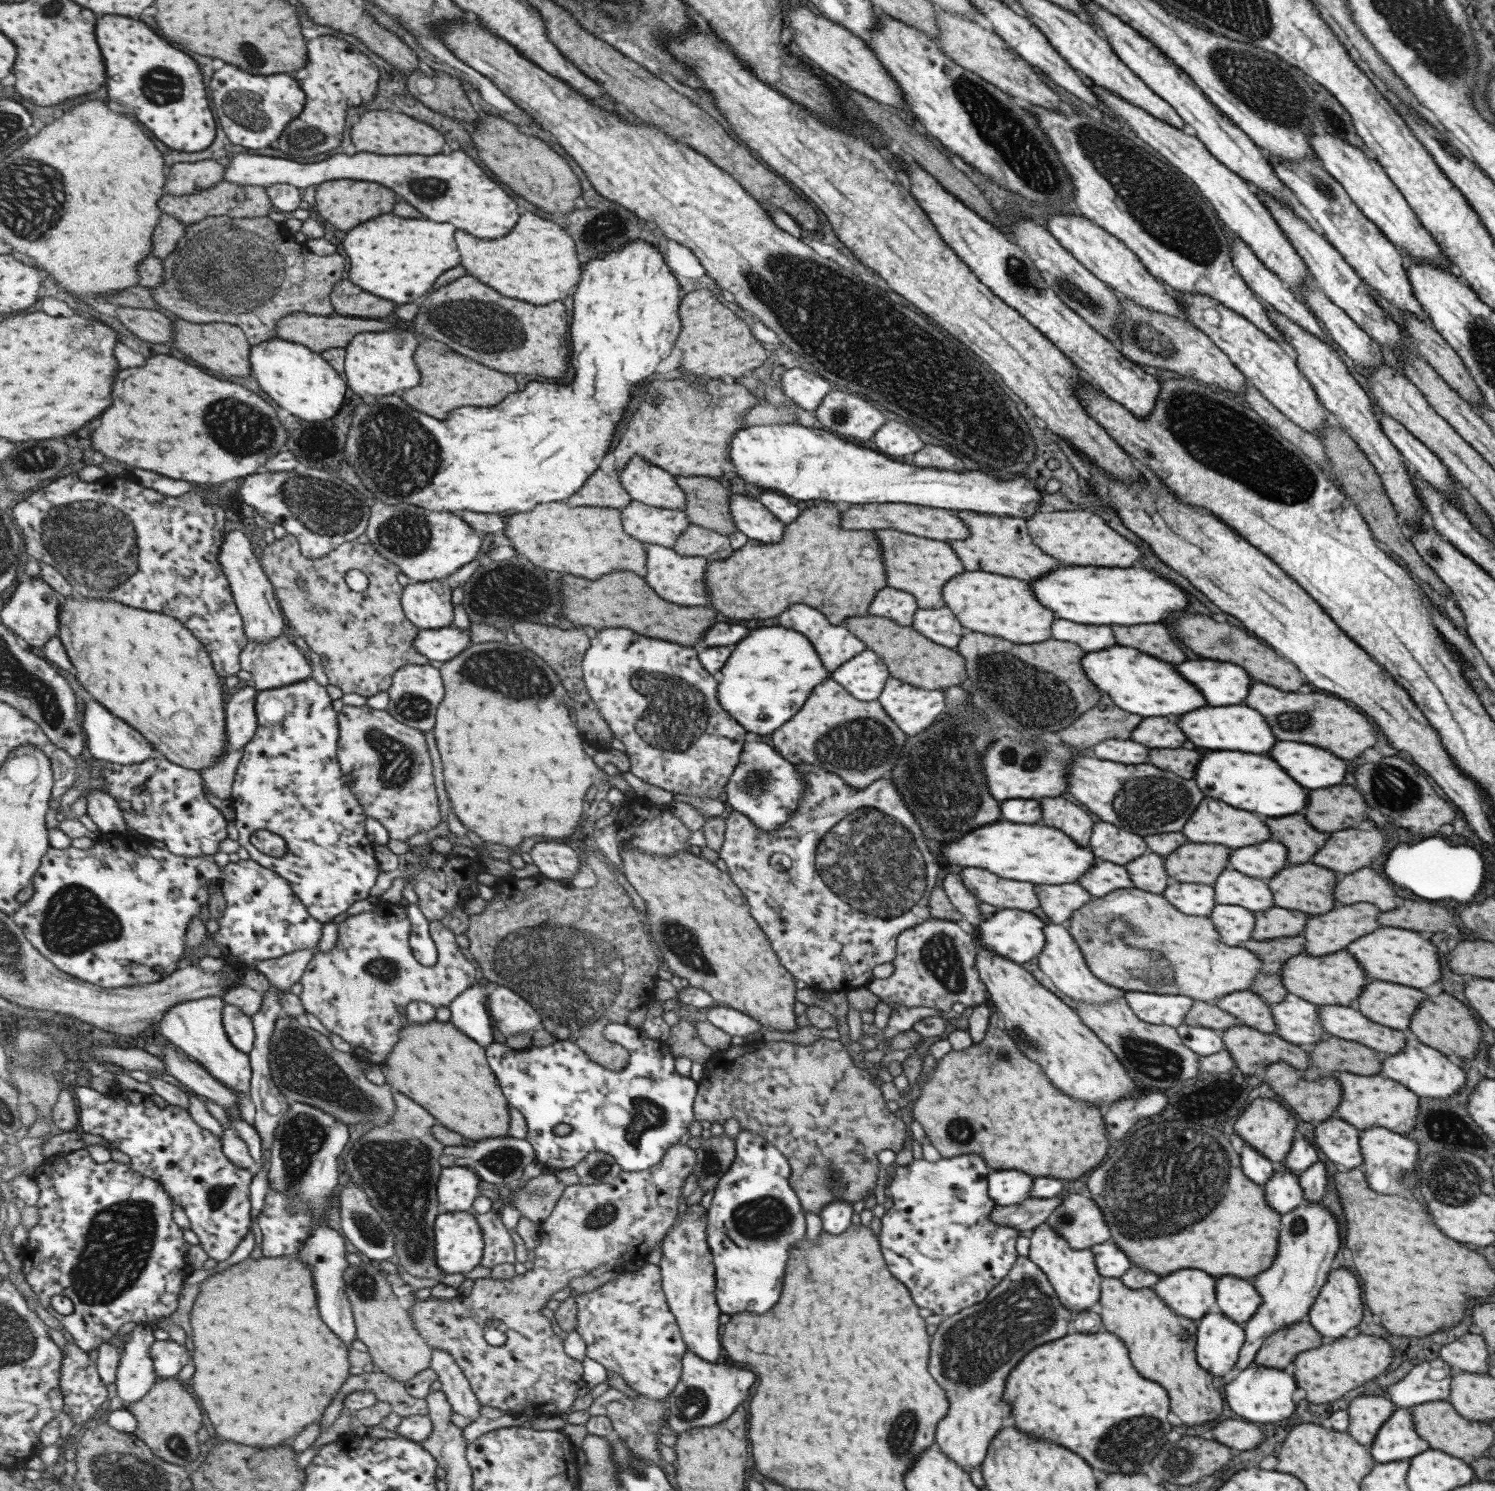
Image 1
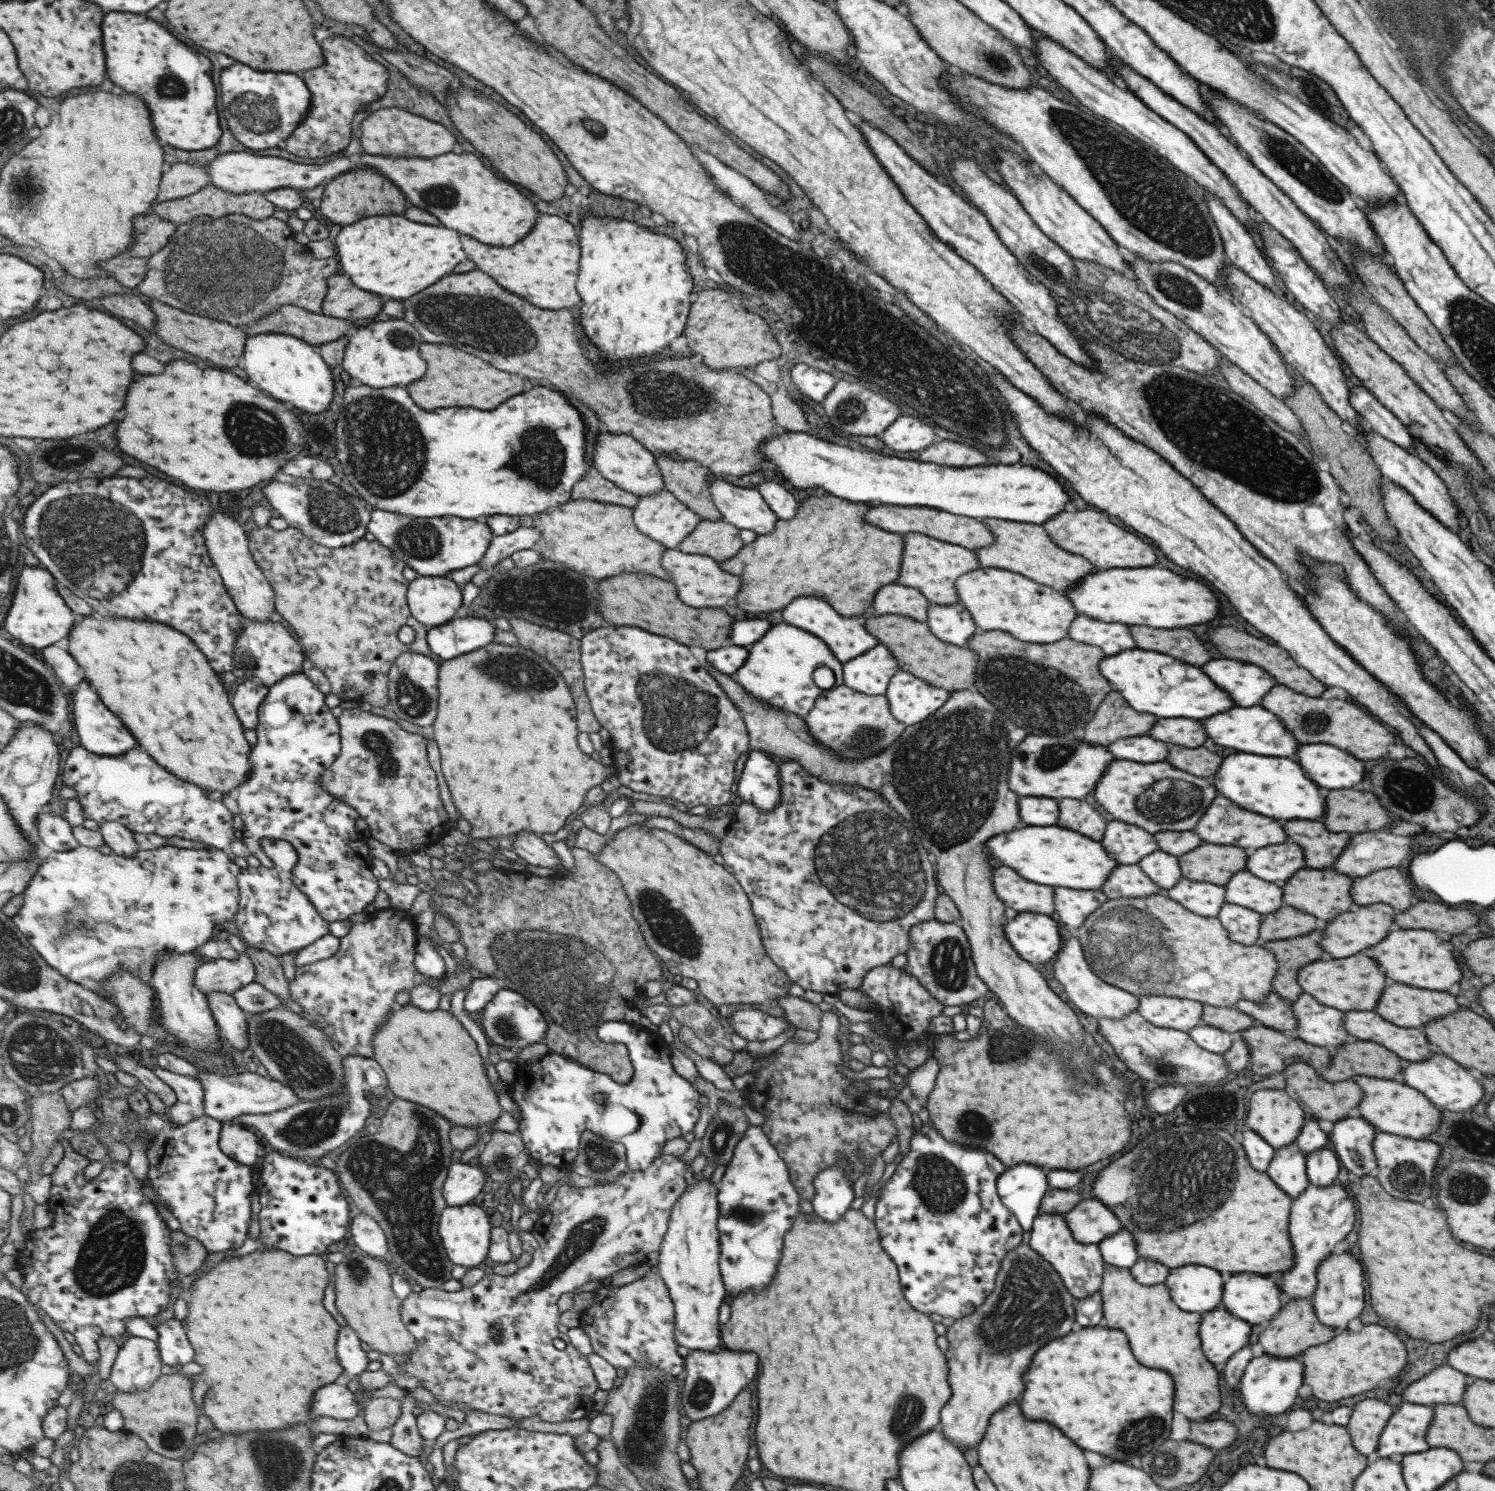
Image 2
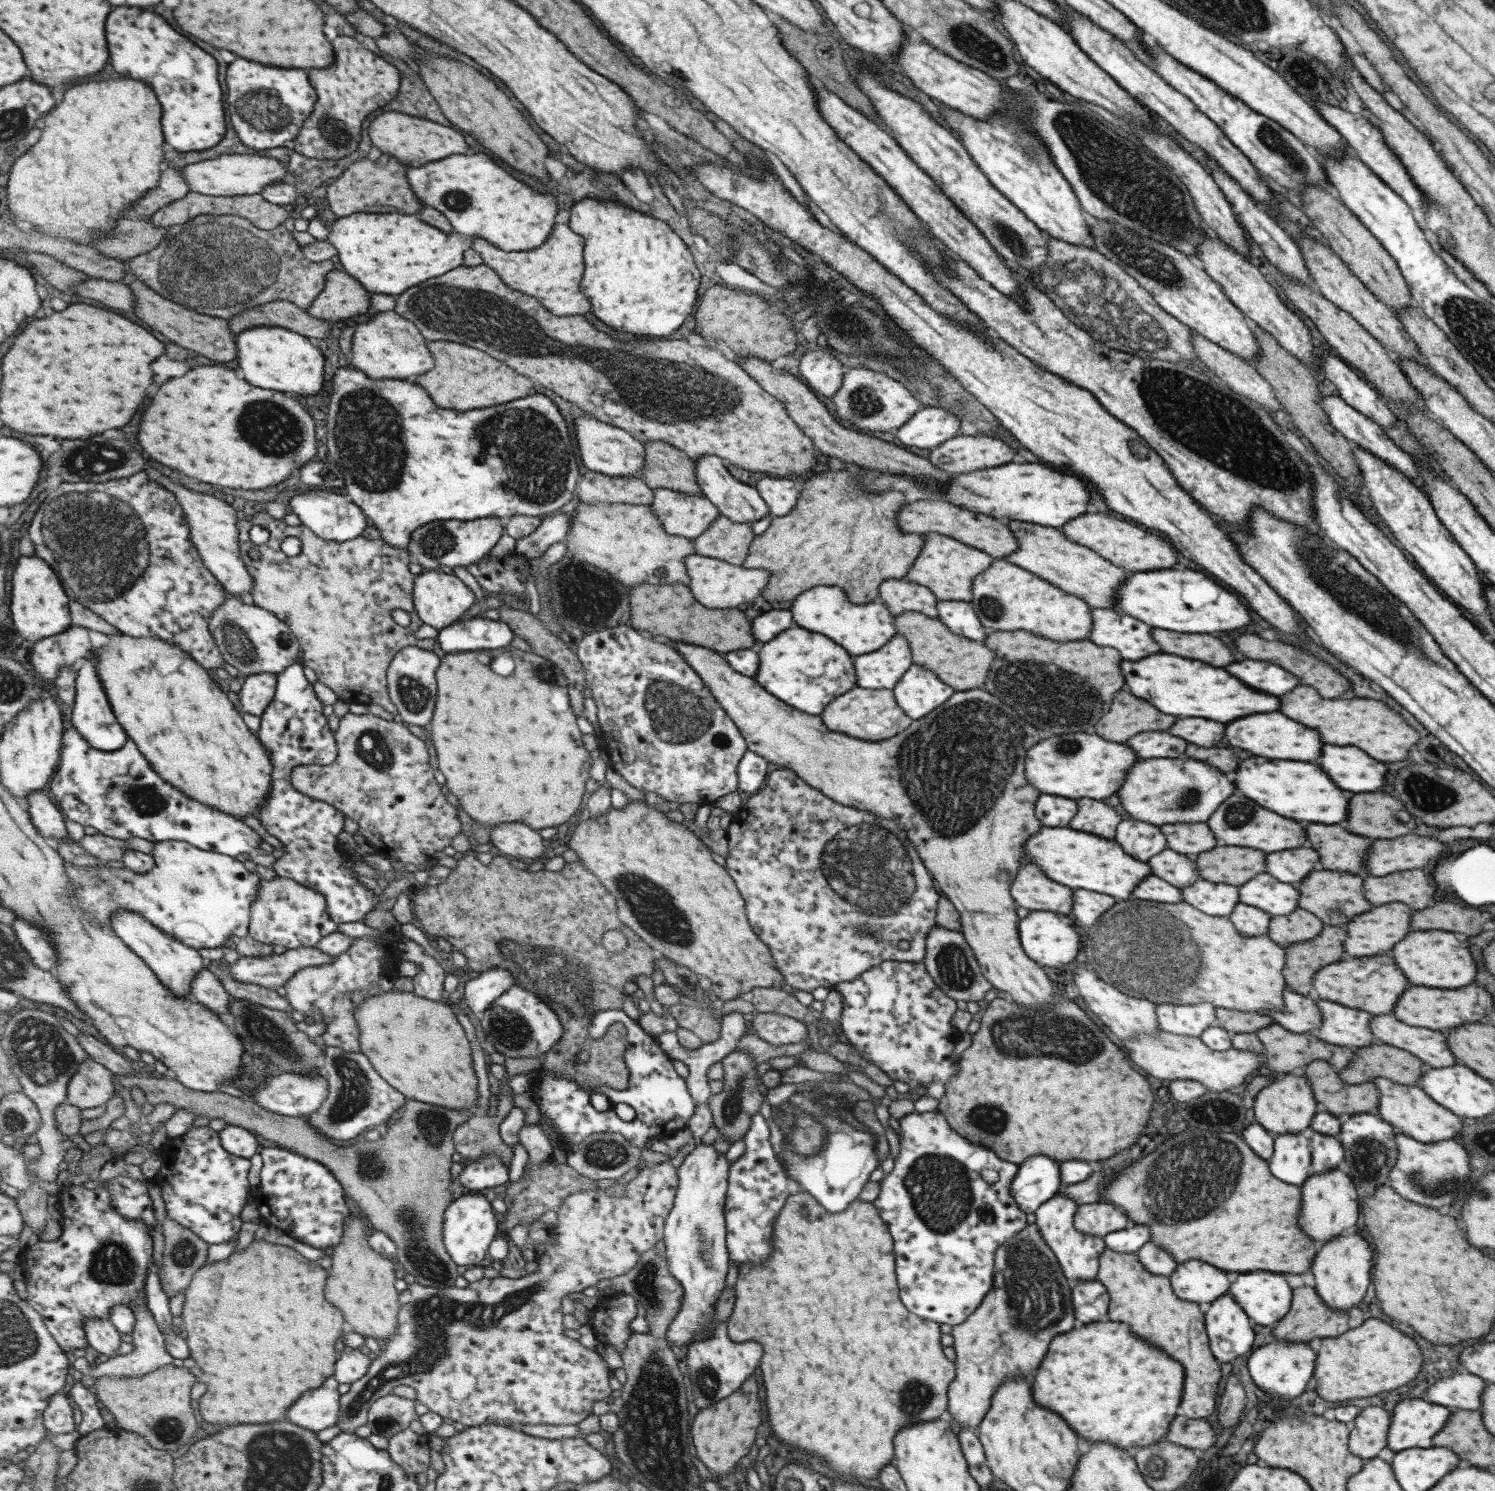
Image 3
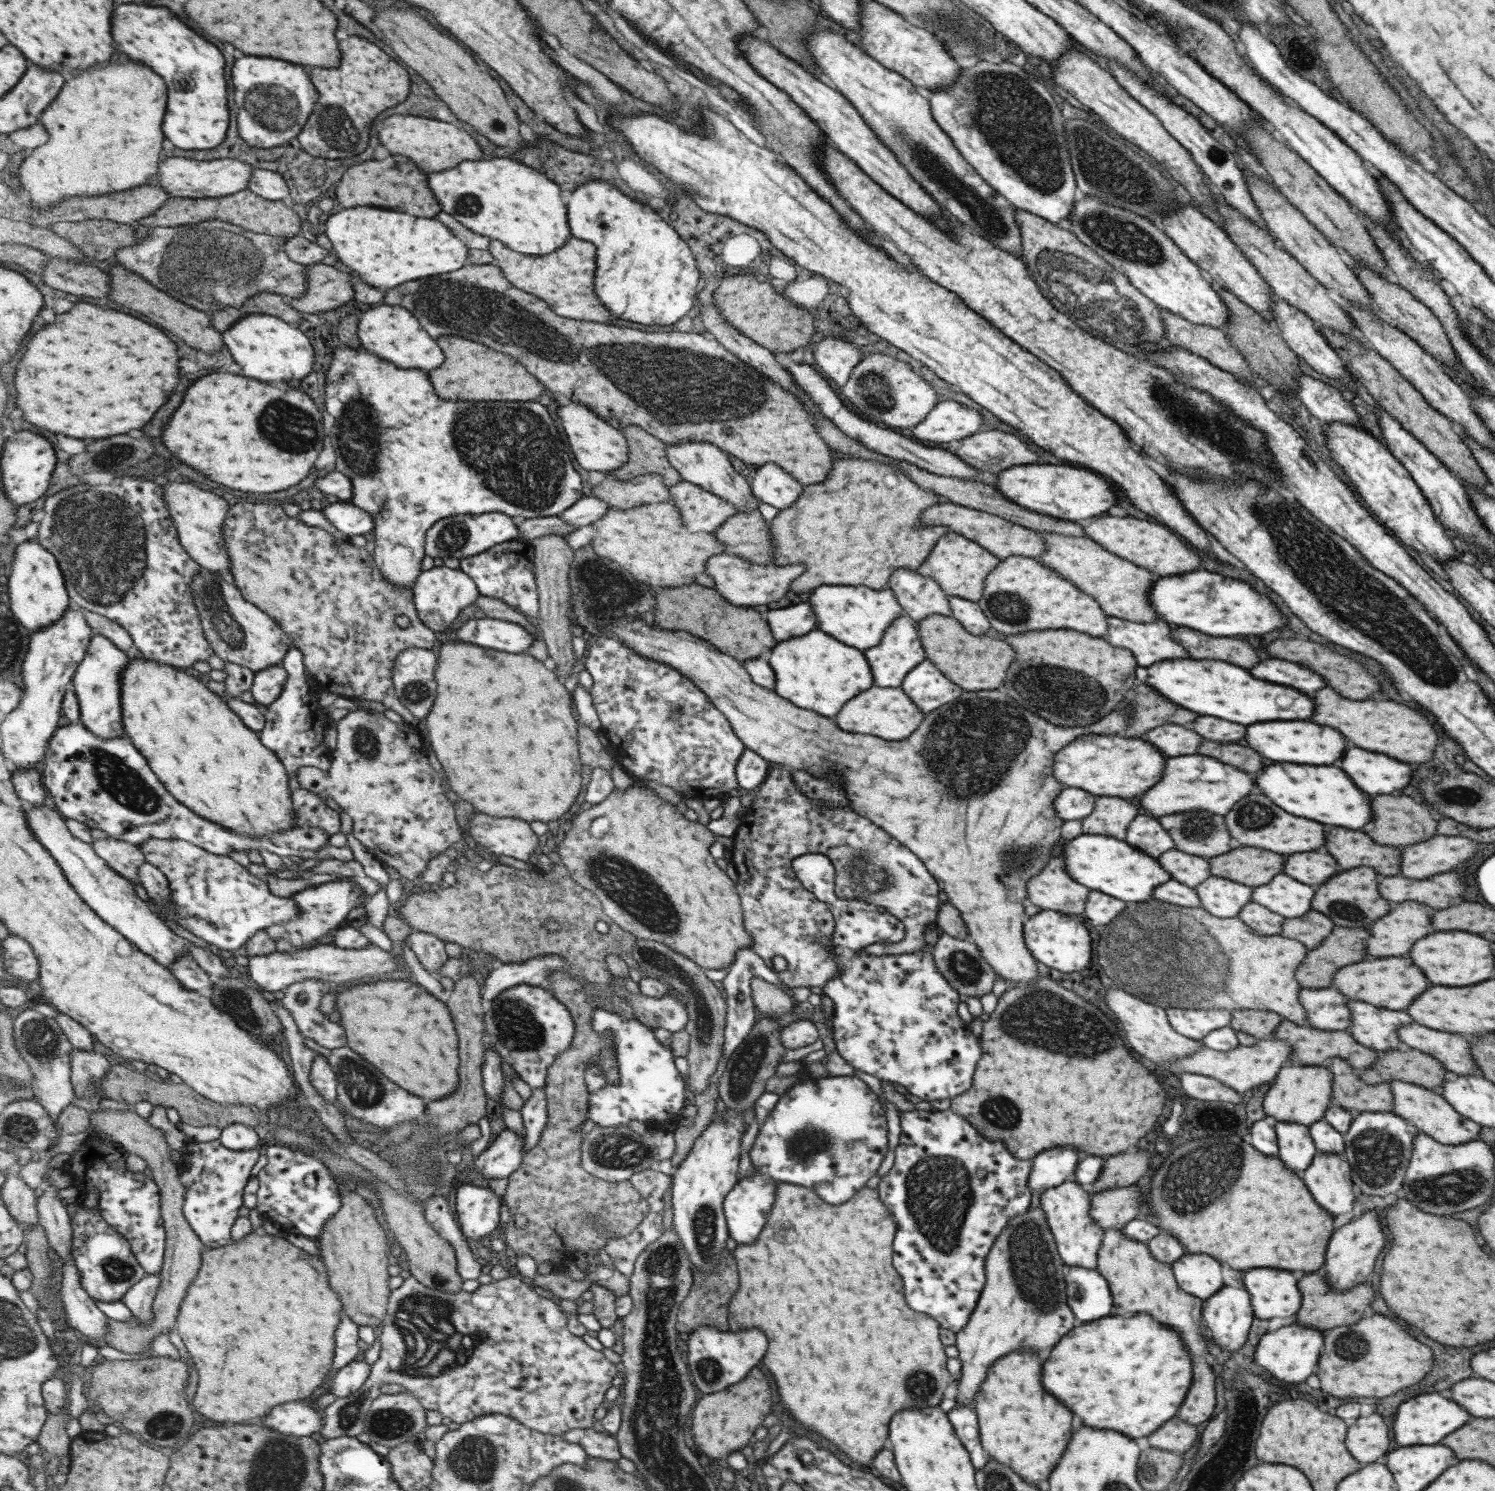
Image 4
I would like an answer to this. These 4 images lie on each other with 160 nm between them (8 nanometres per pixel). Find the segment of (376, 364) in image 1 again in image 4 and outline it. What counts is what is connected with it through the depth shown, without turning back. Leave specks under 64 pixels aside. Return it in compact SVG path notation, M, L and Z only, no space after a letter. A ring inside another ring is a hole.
M379 306L361 314L359 338L362 346L381 358L395 363L399 368L423 368L435 370L445 362L444 350L435 338L425 331L414 313L405 307Z

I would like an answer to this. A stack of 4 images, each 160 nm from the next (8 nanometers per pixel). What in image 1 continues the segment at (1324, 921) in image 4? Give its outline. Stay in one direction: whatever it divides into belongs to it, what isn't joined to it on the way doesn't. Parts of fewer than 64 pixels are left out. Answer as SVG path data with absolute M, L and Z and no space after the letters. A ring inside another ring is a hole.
M1269 907L1253 912L1254 925L1250 938L1258 941L1295 936L1305 926L1305 913L1286 908Z

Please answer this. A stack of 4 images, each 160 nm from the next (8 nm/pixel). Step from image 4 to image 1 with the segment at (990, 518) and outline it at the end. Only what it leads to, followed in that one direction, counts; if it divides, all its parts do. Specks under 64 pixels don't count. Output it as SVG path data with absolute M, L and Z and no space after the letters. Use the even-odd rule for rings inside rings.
M905 503L853 504L841 513L841 528L854 531L891 529L941 542L963 540L968 536L965 523L962 523L957 515L953 516L947 509Z

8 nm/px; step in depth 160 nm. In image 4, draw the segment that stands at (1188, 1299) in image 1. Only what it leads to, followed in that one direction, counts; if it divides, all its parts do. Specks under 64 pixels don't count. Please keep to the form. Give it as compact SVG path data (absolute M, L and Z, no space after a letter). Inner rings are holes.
M1182 1254L1170 1264L1176 1285L1182 1292L1204 1301L1221 1286L1221 1266L1205 1254Z

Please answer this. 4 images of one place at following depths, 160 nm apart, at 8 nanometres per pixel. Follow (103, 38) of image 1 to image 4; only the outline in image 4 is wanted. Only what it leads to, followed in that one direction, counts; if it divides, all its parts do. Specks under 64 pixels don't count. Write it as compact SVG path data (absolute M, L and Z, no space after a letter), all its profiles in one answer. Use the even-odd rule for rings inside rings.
M123 4L113 18L113 36L119 48L137 62L151 66L169 84L169 112L165 136L183 150L209 150L223 144L229 130L225 56L207 38L185 26L165 6Z

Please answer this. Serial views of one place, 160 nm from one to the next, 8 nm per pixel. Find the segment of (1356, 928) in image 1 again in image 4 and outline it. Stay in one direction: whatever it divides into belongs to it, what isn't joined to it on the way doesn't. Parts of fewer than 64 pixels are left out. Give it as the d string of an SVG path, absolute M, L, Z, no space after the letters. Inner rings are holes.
M1417 902L1398 903L1383 918L1375 920L1367 938L1367 954L1371 956L1401 956L1407 954L1411 944L1427 936L1431 928L1429 908Z

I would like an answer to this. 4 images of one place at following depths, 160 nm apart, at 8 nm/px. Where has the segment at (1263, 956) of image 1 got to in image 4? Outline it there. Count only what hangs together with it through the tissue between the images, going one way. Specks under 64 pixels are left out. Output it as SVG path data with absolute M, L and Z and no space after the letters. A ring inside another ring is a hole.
M1334 926L1331 929L1331 934L1321 941L1321 944L1313 950L1307 952L1305 960L1301 964L1297 965L1294 970L1295 980L1299 982L1301 988L1327 988L1332 986L1333 975L1339 968L1343 968L1345 965L1353 964L1357 960L1363 960L1365 958L1365 944L1363 944L1363 938L1367 936L1365 932L1367 930L1361 930L1362 927L1347 928Z

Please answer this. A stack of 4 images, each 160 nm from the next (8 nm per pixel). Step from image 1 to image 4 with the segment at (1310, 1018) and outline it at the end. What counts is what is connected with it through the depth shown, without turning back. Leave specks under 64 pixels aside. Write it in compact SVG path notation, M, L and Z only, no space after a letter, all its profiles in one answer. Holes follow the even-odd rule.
M1346 1002L1346 1007L1350 1012L1350 1025L1345 1031L1359 1044L1374 1051L1403 1047L1397 1038L1397 1029L1414 1022L1405 1011L1377 1008L1366 1002Z

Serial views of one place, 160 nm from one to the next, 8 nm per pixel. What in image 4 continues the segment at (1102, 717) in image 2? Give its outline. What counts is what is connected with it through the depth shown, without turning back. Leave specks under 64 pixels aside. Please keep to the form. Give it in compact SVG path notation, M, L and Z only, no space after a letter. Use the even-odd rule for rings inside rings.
M1145 684L1135 686L1129 692L1129 696L1125 696L1125 700L1133 702L1133 718L1131 718L1131 724L1125 728L1125 736L1141 736L1149 728L1167 724L1167 716L1169 716L1169 722L1173 724L1193 722L1197 718L1197 714L1173 702L1165 702L1161 694L1153 692Z

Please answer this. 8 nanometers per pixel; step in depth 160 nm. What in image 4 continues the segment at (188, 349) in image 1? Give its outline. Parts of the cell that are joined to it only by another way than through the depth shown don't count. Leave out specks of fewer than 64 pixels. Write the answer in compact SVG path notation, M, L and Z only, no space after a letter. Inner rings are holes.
M114 265L109 273L111 300L115 300L117 304L145 314L147 318L151 318L159 326L167 328L169 332L173 332L175 336L179 336L181 340L185 340L187 344L191 344L197 350L215 352L215 350L225 346L223 344L224 334L221 334L220 330L212 323L210 313L202 309L193 308L187 302L176 299L169 293L157 288L154 284L151 284L144 276L137 274L135 271L128 270L123 265Z

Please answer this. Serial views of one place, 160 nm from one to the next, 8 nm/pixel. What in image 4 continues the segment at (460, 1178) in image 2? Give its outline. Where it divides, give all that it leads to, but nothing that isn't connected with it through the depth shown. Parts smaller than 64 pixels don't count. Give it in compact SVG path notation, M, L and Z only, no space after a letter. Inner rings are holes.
M506 1128L489 1148L485 1148L474 1158L473 1170L487 1182L488 1179L511 1177L524 1162L526 1152L523 1152L523 1146L526 1140L519 1133Z

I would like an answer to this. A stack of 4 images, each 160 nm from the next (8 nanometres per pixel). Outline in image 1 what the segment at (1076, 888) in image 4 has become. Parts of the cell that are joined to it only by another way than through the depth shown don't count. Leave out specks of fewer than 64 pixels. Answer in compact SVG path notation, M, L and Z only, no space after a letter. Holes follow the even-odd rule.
M964 868L958 873L962 885L970 890L979 902L998 909L1015 909L1030 912L1037 908L1034 883L1022 883L994 875L984 868Z

